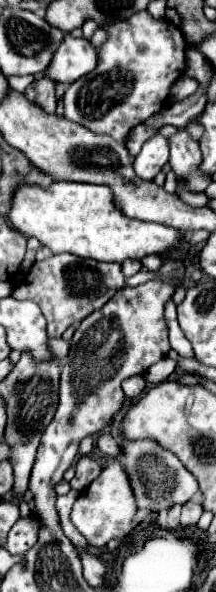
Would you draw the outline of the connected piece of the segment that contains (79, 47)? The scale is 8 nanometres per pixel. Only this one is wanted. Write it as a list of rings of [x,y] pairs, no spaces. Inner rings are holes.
[[[67,35],[61,47],[55,51],[47,77],[59,83],[73,83],[79,77],[91,73],[97,65],[97,49],[87,39],[73,39]]]

